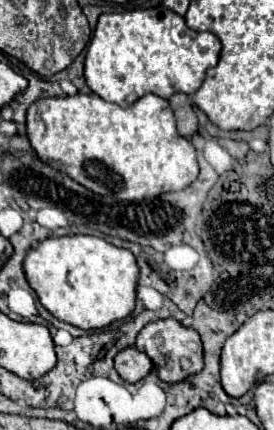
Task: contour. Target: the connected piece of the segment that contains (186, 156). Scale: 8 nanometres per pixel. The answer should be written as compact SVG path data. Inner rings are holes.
M96 94L42 98L28 108L26 130L30 146L42 162L66 172L72 180L100 196L112 196L116 200L142 200L160 196L162 192L184 190L198 176L196 148L190 140L178 134L168 100L156 94L146 94L128 108L106 102Z

